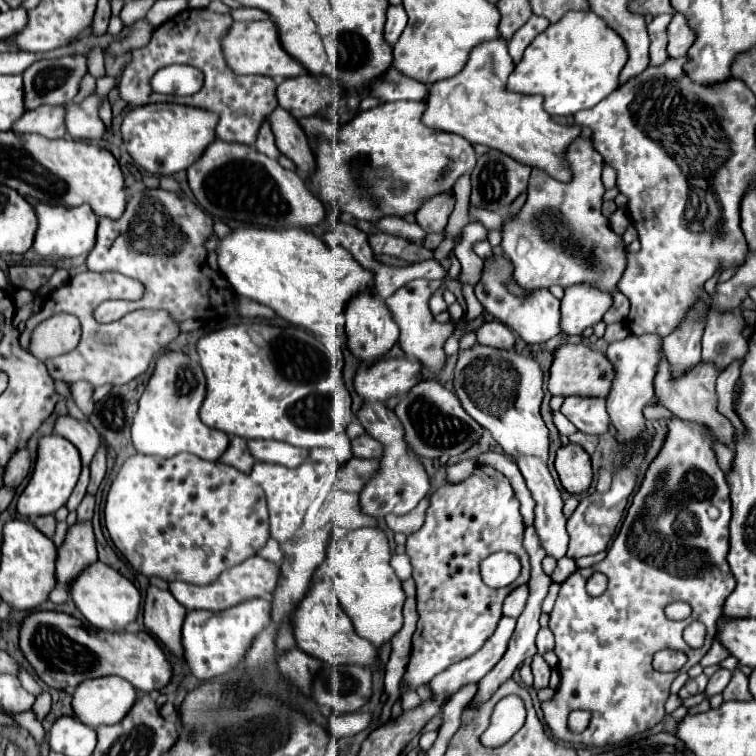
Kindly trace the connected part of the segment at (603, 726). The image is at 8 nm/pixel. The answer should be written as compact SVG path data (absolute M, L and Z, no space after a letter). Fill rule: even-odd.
M679 417L669 419L669 431L665 443L657 457L649 463L645 479L633 497L627 517L617 533L607 557L589 567L571 573L563 583L553 611L549 613L549 629L555 635L555 655L559 657L559 675L561 683L557 695L543 703L543 715L553 731L553 735L565 743L583 745L583 747L609 747L623 739L635 737L643 731L653 729L665 717L665 701L669 697L669 687L675 673L659 673L653 669L653 655L661 649L681 649L689 655L689 661L681 671L689 671L701 661L709 651L715 635L717 621L723 613L723 603L735 589L735 577L727 563L729 553L729 519L731 519L731 487L727 485L725 471L719 467L717 453L713 443L717 441L711 435L711 429L697 425L695 421L681 421ZM593 571L607 575L609 587L599 597L589 597L585 583ZM671 601L687 601L693 607L693 613L685 621L671 621L665 617L663 609ZM691 621L701 621L707 627L705 645L691 649L683 641L683 629ZM573 709L583 709L591 713L589 727L583 733L571 733L567 729L567 715Z

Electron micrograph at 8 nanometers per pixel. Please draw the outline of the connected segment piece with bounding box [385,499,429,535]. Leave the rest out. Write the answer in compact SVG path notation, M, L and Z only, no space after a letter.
M423 499L423 501L421 501L411 513L407 513L407 515L401 515L401 517L397 517L397 515L387 515L385 523L387 523L387 527L389 527L391 531L395 531L395 533L399 531L399 533L411 535L411 533L415 533L415 531L419 531L419 529L423 527L427 507L429 507L429 499Z

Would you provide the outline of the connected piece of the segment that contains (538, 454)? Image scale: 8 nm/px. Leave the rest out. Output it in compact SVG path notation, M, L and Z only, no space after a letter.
M477 343L465 351L459 351L453 385L463 409L493 435L507 455L515 459L537 503L535 531L541 539L541 545L545 547L547 555L559 560L566 555L569 537L565 531L567 519L561 513L561 491L557 489L547 467L549 429L541 417L541 403L545 397L543 377L541 365L531 355L523 355L515 349L491 349Z

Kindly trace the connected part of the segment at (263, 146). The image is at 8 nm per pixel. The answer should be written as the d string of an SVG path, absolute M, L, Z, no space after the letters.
M265 121L263 125L261 125L261 129L259 129L259 137L257 137L257 143L255 143L255 147L261 151L261 153L265 153L267 157L271 157L271 159L279 159L279 149L277 149L277 145L275 145L275 141L273 141L273 133L271 133L271 127L269 127L269 123Z

